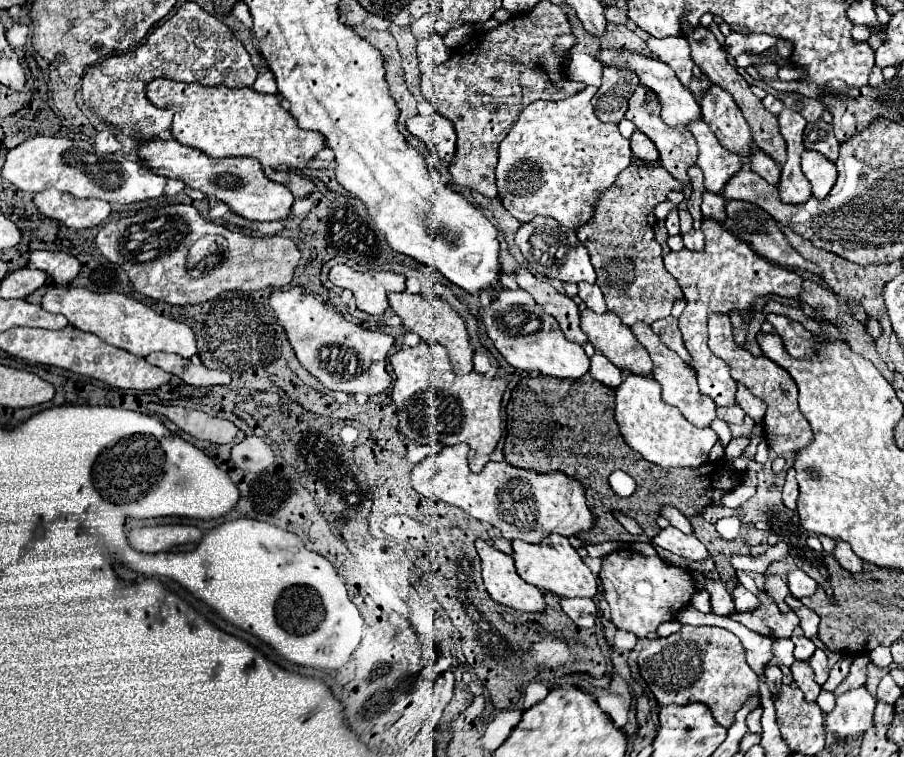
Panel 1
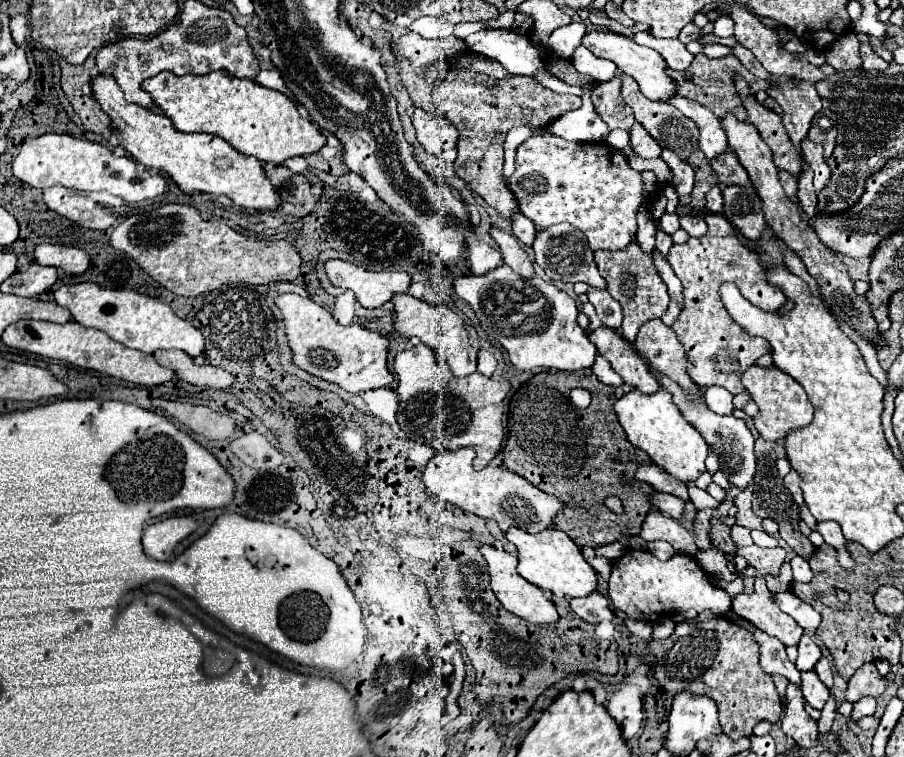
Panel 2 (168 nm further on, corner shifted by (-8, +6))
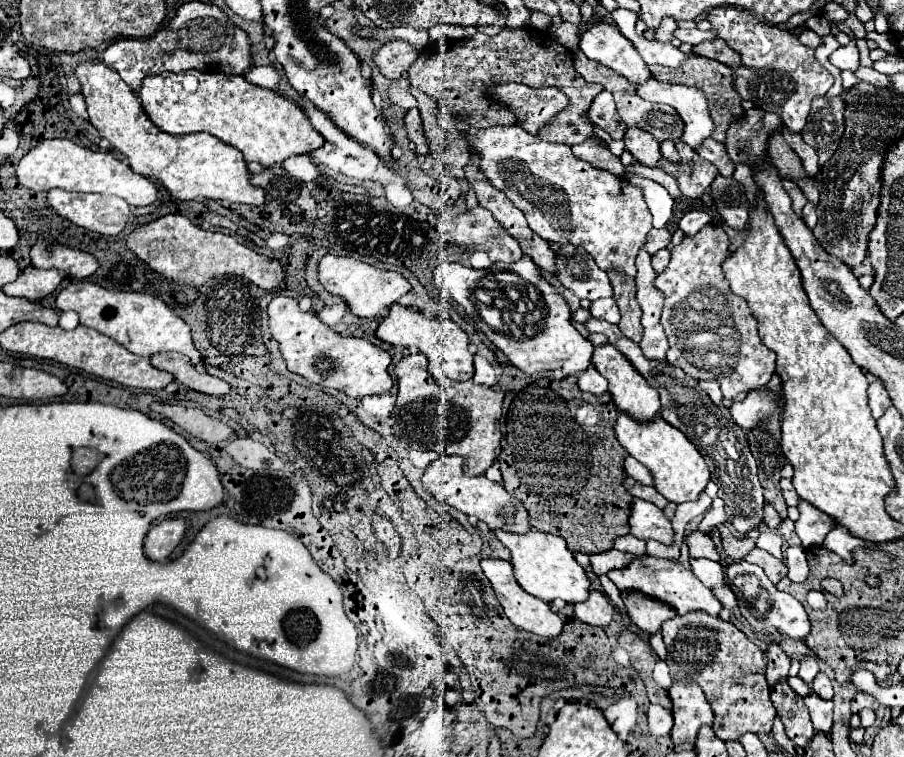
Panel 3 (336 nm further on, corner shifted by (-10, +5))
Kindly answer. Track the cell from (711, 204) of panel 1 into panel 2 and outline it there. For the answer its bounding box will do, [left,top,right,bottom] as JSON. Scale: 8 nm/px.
[707,185,723,213]

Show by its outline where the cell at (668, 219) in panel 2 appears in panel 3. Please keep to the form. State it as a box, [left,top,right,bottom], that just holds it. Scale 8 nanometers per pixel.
[643,228,671,256]

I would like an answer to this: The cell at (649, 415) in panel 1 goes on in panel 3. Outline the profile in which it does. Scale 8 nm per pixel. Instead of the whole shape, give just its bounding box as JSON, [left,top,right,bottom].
[615,414,709,504]

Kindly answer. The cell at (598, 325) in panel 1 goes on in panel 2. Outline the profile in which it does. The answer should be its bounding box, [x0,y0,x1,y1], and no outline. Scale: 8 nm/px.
[589,325,659,393]

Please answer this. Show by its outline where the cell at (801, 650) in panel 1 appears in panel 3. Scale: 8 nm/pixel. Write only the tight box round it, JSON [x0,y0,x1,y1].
[797,658,819,684]

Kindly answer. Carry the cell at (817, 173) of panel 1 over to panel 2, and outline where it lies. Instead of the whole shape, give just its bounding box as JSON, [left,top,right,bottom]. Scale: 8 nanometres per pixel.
[801,139,831,191]

